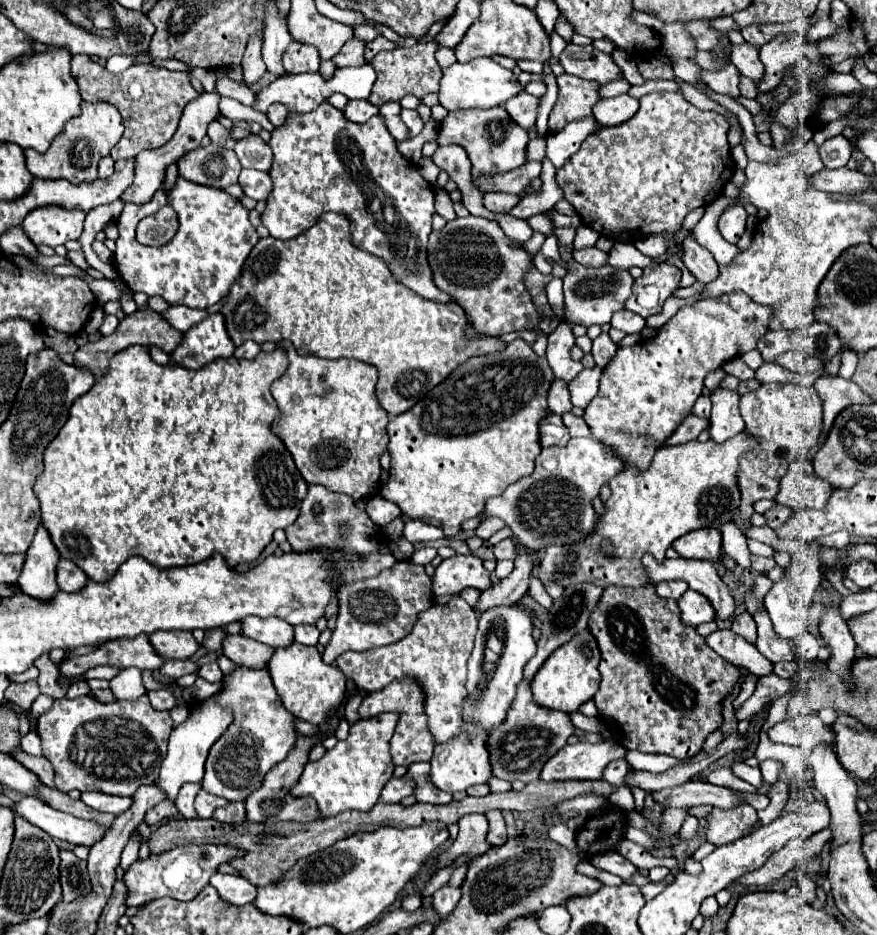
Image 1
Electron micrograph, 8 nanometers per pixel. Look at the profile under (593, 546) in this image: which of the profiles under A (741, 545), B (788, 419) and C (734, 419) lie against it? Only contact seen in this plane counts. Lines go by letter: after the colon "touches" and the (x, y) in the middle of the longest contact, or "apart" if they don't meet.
A: touches (725, 522)
B: touches (739, 466)
C: touches (727, 439)

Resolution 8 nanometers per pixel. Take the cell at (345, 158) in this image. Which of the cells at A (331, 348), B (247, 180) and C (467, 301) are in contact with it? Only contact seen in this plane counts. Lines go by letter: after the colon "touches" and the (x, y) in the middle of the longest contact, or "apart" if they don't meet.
A: touches (363, 250)
B: touches (273, 185)
C: touches (431, 270)

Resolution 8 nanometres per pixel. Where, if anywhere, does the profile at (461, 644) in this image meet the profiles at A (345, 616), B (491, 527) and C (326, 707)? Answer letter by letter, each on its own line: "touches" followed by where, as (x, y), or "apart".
A: touches (387, 644)
B: apart
C: touches (341, 670)

